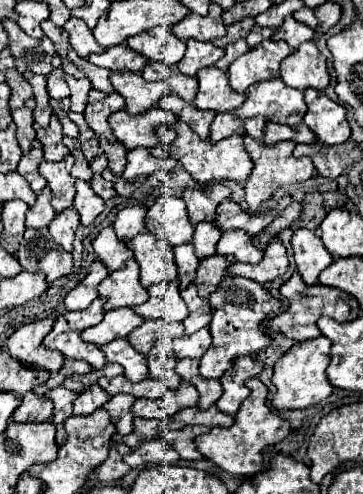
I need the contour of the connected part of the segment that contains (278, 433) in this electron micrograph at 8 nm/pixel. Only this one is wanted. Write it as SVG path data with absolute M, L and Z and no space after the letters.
M250 378L246 382L246 386L250 390L250 396L242 402L240 410L236 412L234 424L230 428L212 428L208 434L202 434L196 438L196 446L202 452L202 456L212 460L222 470L226 470L234 476L252 476L252 474L260 472L264 446L278 444L290 432L290 424L284 418L280 418L278 414L274 414L270 410L270 406L266 404L268 388L258 378Z

